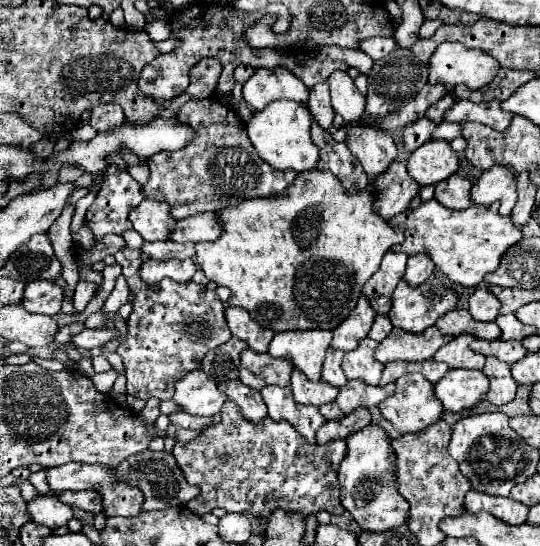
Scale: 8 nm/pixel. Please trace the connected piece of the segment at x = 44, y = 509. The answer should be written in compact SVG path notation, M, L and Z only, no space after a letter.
M39 494L33 500L27 502L27 512L31 514L33 522L49 526L49 528L59 528L65 526L73 518L73 508L65 502L59 500L57 494Z

